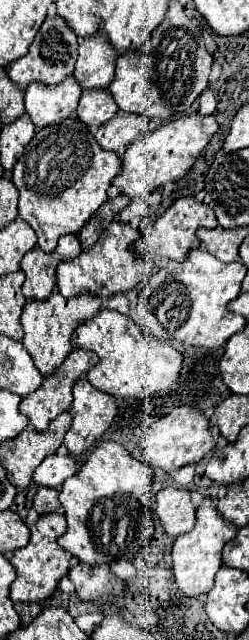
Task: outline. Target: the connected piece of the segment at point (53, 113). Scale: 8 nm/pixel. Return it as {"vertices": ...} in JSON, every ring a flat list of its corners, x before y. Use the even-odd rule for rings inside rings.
{"vertices":[[70,74,60,84,42,84,32,82,26,86,26,114,30,114,36,128,48,126,48,122,62,122,64,118,76,112,80,100,80,84],[76,88,78,92,76,92]]}

